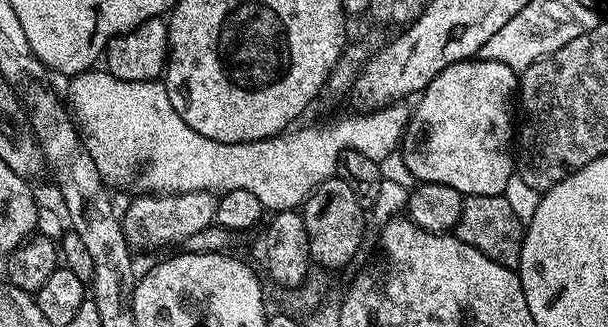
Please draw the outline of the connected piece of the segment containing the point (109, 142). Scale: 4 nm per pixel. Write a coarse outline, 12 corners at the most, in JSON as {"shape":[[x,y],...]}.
{"shape":[[160,79],[68,81],[110,185],[248,190],[300,209],[354,148],[398,151],[390,102],[326,128],[246,144],[195,134]]}

